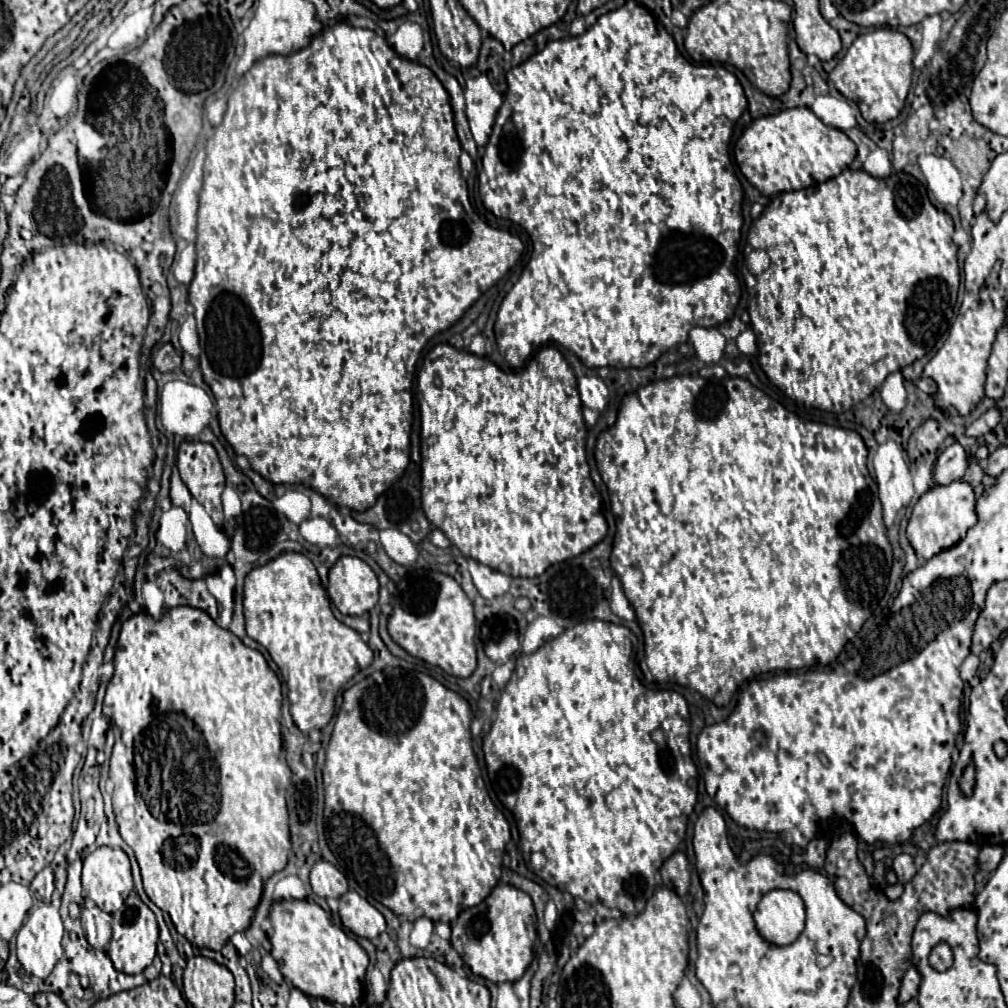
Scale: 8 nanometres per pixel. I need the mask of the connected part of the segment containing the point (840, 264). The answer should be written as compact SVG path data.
M847 168L841 172L841 176L827 180L823 184L775 196L749 230L749 246L765 248L771 258L771 266L757 277L748 273L746 266L742 267L743 279L749 291L750 325L753 326L757 338L758 363L761 364L767 378L789 398L803 402L807 408L840 414L849 410L853 404L865 400L869 394L873 394L891 372L897 372L909 366L911 362L923 358L945 336L945 332L953 322L953 310L957 302L957 288L961 277L957 266L957 246L953 244L951 236L953 236L951 216L947 212L939 212L929 202L925 186L917 178L903 172L895 174L893 178L879 180L869 176L865 170Z

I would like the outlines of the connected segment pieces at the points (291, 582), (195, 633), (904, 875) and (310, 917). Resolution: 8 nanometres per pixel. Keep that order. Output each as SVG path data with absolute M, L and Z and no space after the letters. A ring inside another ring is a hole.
M285 552L279 558L267 562L265 566L251 570L245 578L243 612L245 612L247 636L259 642L263 648L267 648L269 656L279 666L279 672L287 684L287 694L289 694L287 698L291 704L291 716L293 716L295 726L303 734L309 734L315 728L321 730L323 726L327 726L335 714L335 698L339 690L359 670L367 668L373 662L373 652L353 628L345 626L333 616L329 598L325 594L325 588L321 586L321 580L313 562L299 552Z
M177 606L177 608L167 610L161 620L153 620L151 616L139 612L133 618L129 618L121 628L121 636L119 636L117 652L115 652L115 672L113 672L113 678L107 686L107 696L103 702L105 716L109 716L119 730L119 736L117 736L117 742L115 742L113 754L111 754L111 768L109 768L109 778L115 784L115 790L113 790L115 822L117 822L121 838L135 852L147 896L151 898L151 902L155 902L163 912L167 912L171 916L175 930L179 934L183 934L193 946L221 950L223 942L227 942L235 932L245 932L255 916L255 908L261 900L265 880L271 874L283 870L287 864L289 850L291 850L291 838L289 838L289 816L287 816L287 804L285 804L285 790L291 782L291 770L289 770L286 751L283 748L280 724L281 700L283 700L281 682L275 676L275 672L267 666L263 654L259 650L247 648L235 634L217 626L209 618L209 614L199 608ZM133 754L137 760L137 788L135 788ZM141 796L145 798L147 804L143 802ZM153 814L155 816L163 814L169 822L167 820L159 822ZM173 814L179 814L179 824L175 824L171 820Z
M899 854L899 856L895 856L895 860L893 860L893 870L895 870L895 874L897 874L897 878L899 878L899 882L901 884L905 884L905 882L909 882L913 876L915 876L915 864L913 864L913 856L909 856L909 854Z
M307 900L273 902L269 920L273 924L271 954L283 978L297 990L313 998L323 998L331 1004L353 1006L363 996L365 972L369 966L367 952L343 928L333 924L331 914Z

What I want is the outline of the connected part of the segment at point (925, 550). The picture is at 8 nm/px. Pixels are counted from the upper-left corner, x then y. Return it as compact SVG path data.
M955 480L947 486L937 484L931 490L927 490L913 506L913 514L907 526L907 538L911 546L915 548L917 556L929 560L941 550L947 550L953 544L957 544L967 534L967 530L975 526L975 522L977 522L975 494L973 494L971 484L963 480Z

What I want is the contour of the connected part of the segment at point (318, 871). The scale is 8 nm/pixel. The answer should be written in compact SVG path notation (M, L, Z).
M319 860L311 868L311 888L321 898L341 898L347 892L347 878L333 864Z

